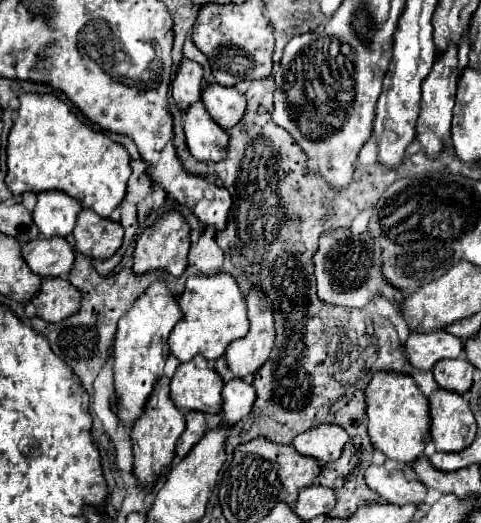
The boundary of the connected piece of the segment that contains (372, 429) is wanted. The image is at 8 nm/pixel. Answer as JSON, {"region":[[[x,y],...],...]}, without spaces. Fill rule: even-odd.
{"region":[[[377,372],[367,388],[367,426],[371,444],[381,450],[389,460],[411,464],[423,456],[425,444],[431,440],[429,400],[415,386],[407,374]]]}

